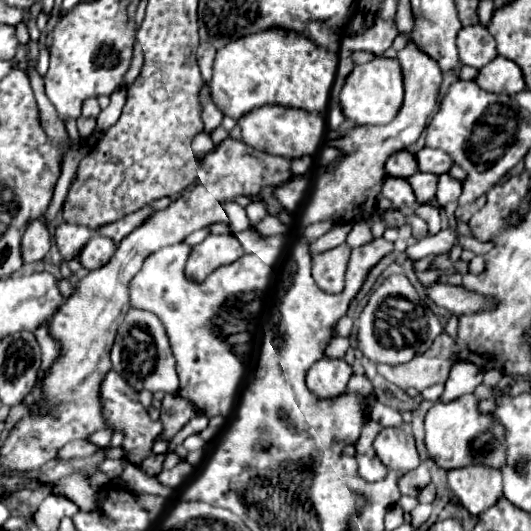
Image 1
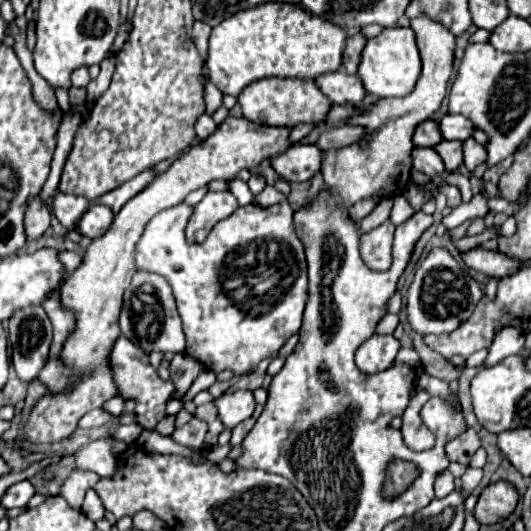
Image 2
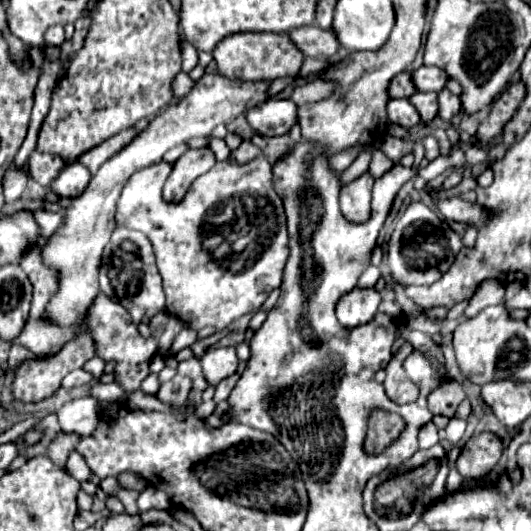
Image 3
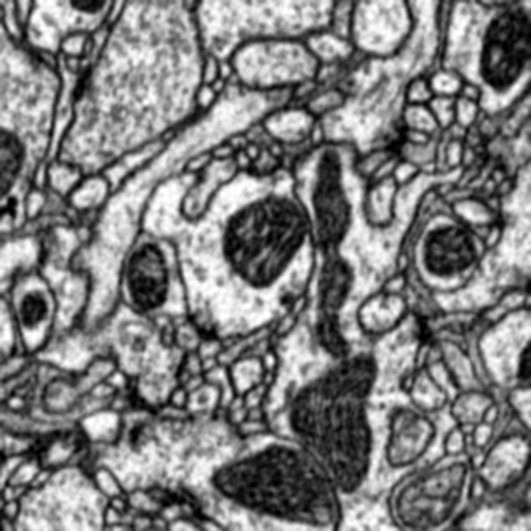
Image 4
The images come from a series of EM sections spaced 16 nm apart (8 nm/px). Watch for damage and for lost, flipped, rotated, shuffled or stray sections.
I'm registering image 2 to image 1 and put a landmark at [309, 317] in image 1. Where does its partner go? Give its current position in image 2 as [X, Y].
[359, 298]

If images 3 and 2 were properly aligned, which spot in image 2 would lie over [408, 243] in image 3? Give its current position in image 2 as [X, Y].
[429, 291]

